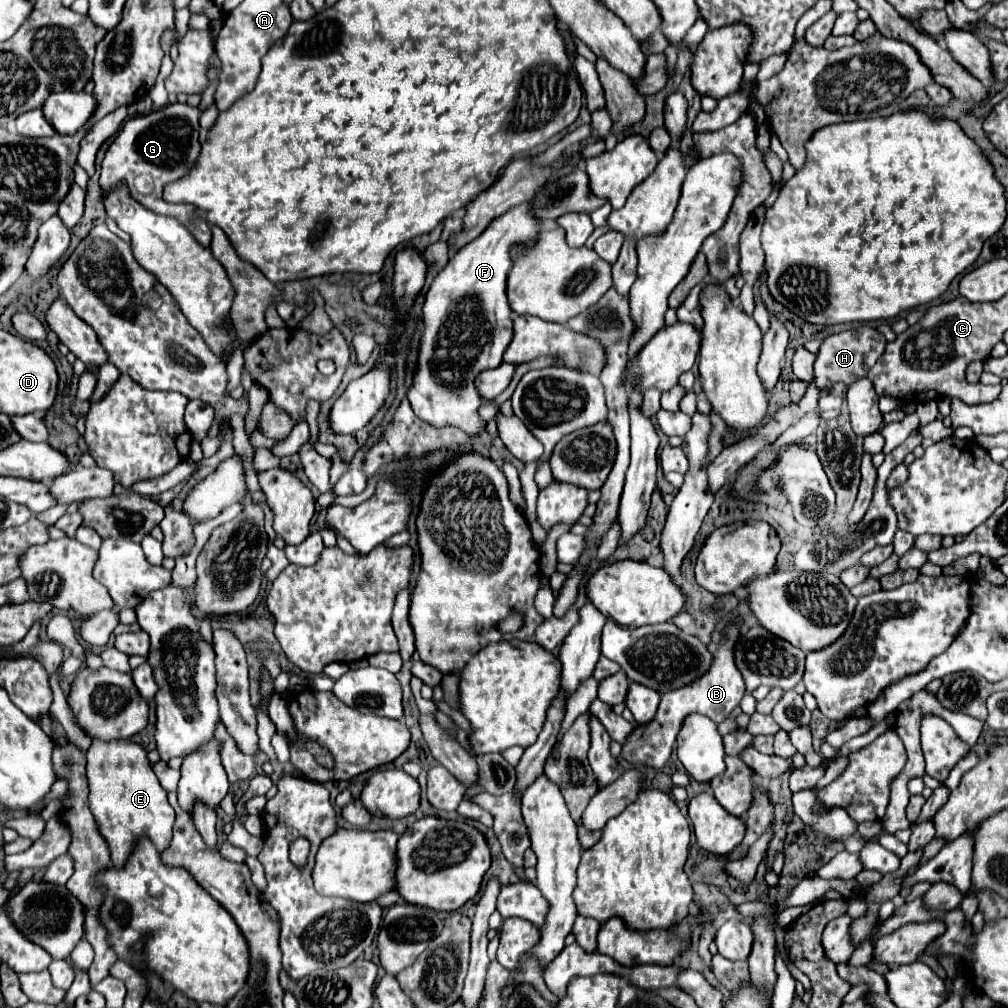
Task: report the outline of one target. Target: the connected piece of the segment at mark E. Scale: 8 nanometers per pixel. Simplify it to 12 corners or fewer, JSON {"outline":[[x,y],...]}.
{"outline":[[93,739],[89,807],[115,867],[147,835],[171,841],[175,811],[147,749]]}

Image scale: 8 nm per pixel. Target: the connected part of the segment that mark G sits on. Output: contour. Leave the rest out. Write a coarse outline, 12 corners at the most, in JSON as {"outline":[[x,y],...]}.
{"outline":[[171,103],[131,117],[101,163],[103,193],[175,217],[201,245],[193,205],[163,201],[201,149],[199,107]]}

